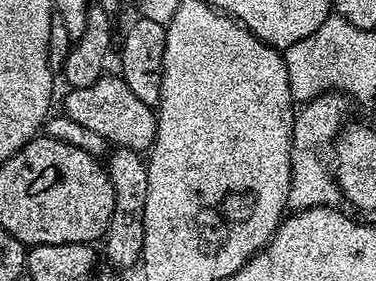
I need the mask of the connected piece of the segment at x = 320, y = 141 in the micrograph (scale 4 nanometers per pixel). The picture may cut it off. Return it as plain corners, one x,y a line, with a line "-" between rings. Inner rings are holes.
328,92
304,103
293,119
293,147
291,148
291,184
288,209
296,212
316,206
337,206
342,201
336,177
325,167
325,150
330,149
339,127
350,117
346,95
-
342,121
342,122
341,122
-
341,122
341,123
340,123
-
338,125
338,126
337,126

